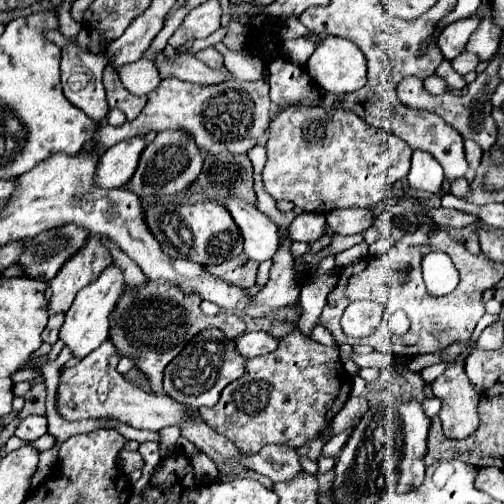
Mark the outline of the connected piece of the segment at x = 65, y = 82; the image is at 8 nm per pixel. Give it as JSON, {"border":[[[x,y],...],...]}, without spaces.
{"border":[[[70,44],[68,48],[62,48],[62,88],[64,88],[64,96],[82,112],[86,112],[92,120],[102,122],[106,112],[108,112],[108,102],[106,102],[106,92],[102,86],[102,70],[106,68],[108,60],[104,56],[104,52],[100,54],[90,54],[82,48],[78,48],[76,44]]]}

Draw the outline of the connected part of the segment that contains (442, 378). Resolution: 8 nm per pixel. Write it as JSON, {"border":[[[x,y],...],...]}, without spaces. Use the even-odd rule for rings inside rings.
{"border":[[[462,364],[450,366],[432,382],[434,396],[444,398],[440,420],[446,438],[464,440],[480,426],[478,400],[480,394],[468,382]]]}

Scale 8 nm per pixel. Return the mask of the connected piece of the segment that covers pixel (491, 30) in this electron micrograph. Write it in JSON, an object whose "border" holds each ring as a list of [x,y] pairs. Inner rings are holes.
{"border":[[[490,12],[486,14],[486,18],[482,20],[480,28],[470,36],[466,50],[478,55],[481,62],[490,59],[499,47],[500,40],[498,40],[498,26],[492,24],[490,20]]]}

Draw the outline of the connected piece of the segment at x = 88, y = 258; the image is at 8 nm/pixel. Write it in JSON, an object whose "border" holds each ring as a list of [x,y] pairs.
{"border":[[[88,236],[88,244],[60,268],[56,278],[50,282],[50,302],[48,310],[54,312],[66,312],[76,296],[78,290],[82,290],[86,284],[90,284],[108,264],[112,264],[112,254],[102,244],[100,238]]]}

